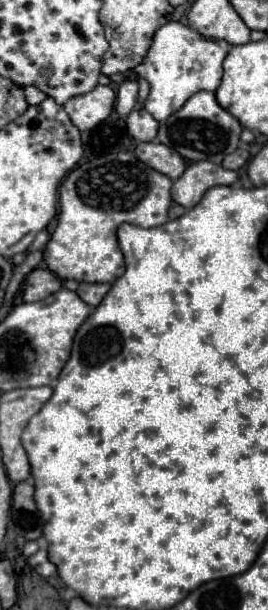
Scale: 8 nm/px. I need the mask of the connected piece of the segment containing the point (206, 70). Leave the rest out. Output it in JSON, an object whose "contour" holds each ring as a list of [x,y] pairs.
{"contour":[[[167,23],[153,39],[149,55],[135,71],[149,81],[149,95],[145,109],[157,119],[165,121],[173,111],[181,109],[183,103],[197,91],[215,91],[223,77],[223,59],[229,53],[227,41],[215,41],[199,35],[195,29],[181,23]]]}

